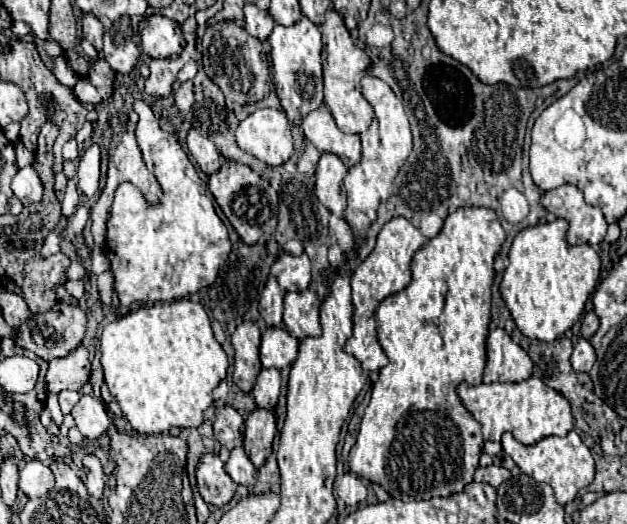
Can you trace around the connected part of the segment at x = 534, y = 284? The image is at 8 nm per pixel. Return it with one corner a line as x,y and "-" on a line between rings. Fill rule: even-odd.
556,219
552,223
542,223
536,227
528,227
520,231
510,247
510,265
504,271
502,283
500,283
500,295
516,323
522,335
530,339
538,339
544,343
552,343
560,339
568,329
572,329
578,319
584,313
584,305
590,297
590,293
598,285
600,277
600,257
590,245
574,245
570,247
564,237
566,237
568,223
564,219

